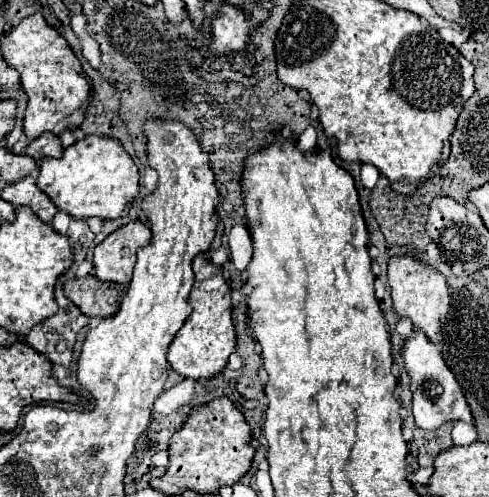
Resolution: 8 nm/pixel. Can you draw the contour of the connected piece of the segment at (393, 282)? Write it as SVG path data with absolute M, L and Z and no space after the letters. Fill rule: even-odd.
M393 256L389 258L389 286L391 286L391 298L393 298L393 306L395 312L399 316L407 316L411 318L413 326L423 330L427 334L429 340L441 340L441 330L443 330L443 322L447 320L447 312L451 308L451 294L449 294L449 286L445 282L445 276L433 268L423 264L417 258L411 256Z

